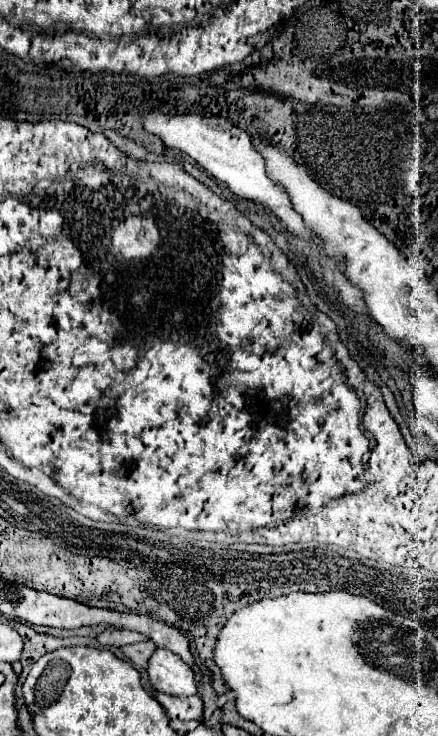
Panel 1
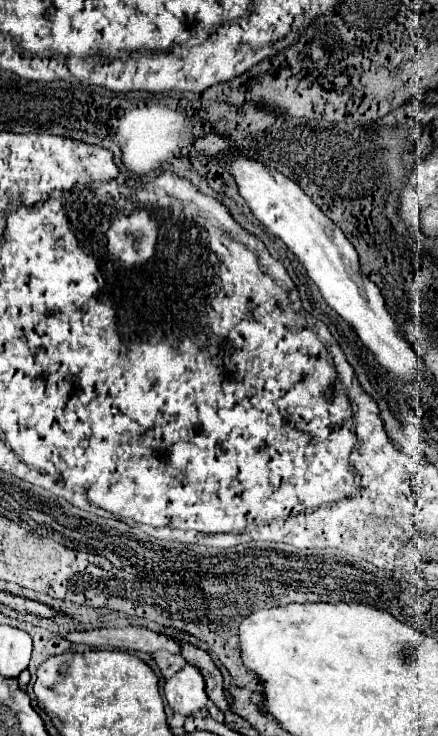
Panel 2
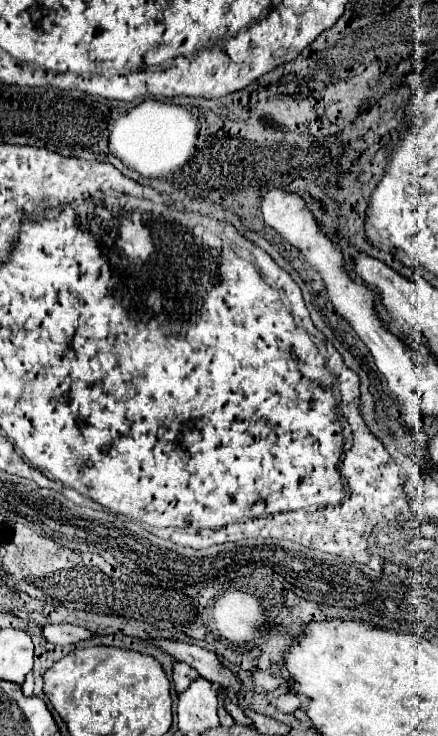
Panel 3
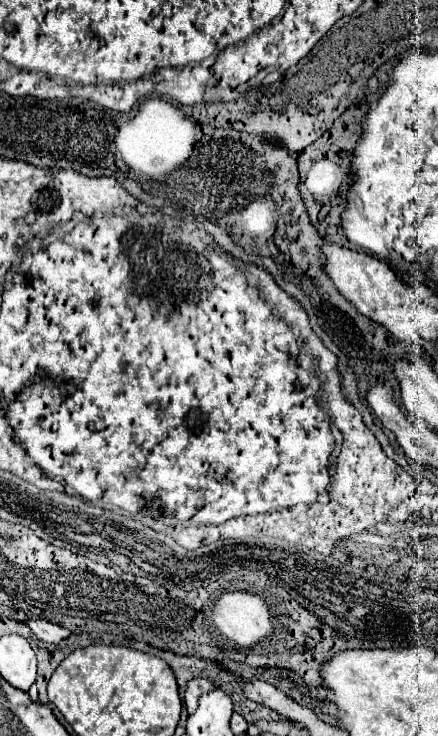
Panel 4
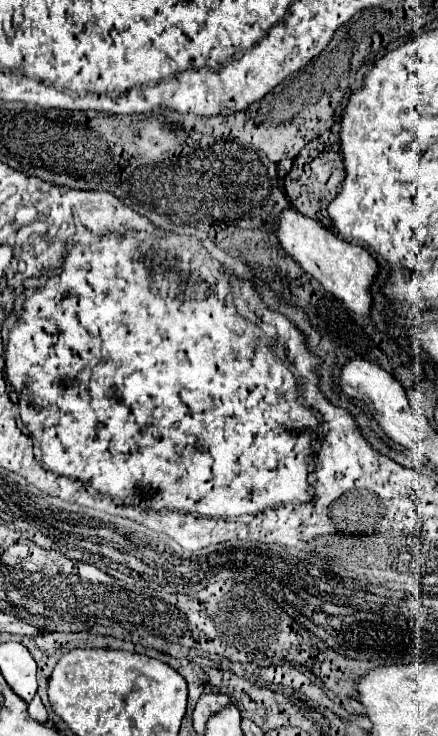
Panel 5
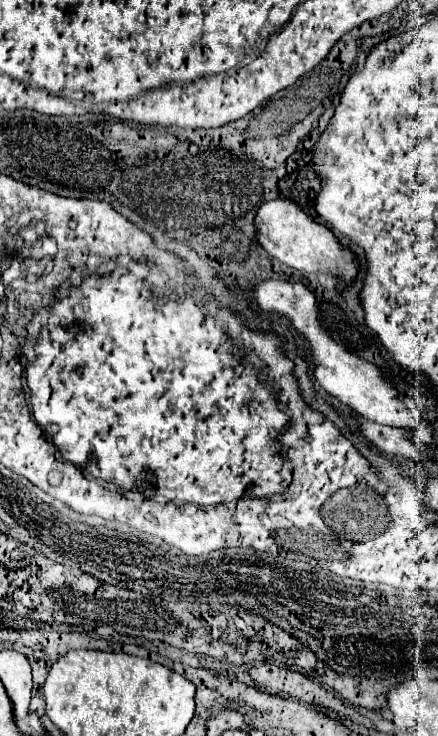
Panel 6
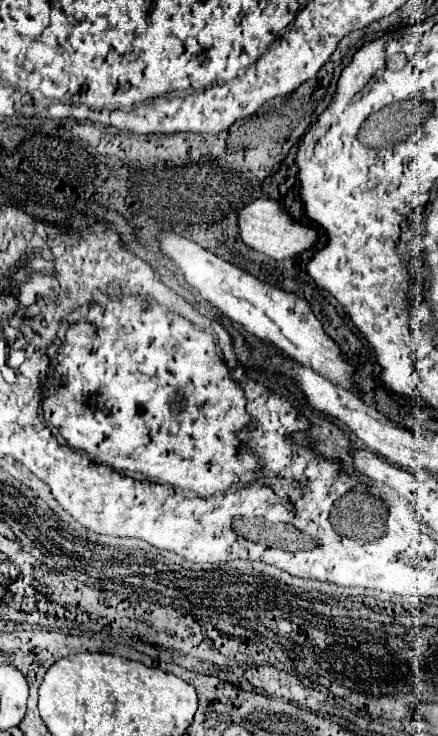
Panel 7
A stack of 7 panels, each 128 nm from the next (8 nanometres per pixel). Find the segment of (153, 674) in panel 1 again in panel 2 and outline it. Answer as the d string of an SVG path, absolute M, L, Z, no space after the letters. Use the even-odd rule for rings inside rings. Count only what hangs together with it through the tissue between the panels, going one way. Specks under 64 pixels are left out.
M186 664L180 674L166 680L164 696L170 708L184 718L208 708L210 702L204 688L204 676L200 676L200 672L196 672L196 668L192 668L190 664Z

